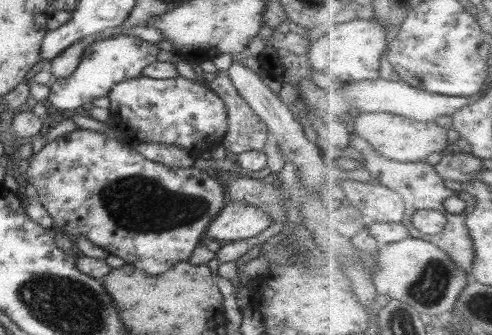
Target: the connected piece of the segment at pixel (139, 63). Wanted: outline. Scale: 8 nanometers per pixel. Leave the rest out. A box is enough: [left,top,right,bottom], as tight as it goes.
[48,34,160,110]

